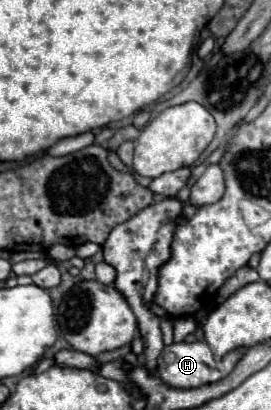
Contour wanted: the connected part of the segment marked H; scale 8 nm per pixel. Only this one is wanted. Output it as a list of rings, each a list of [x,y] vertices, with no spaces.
[[[177,342],[177,344],[163,348],[159,362],[157,362],[157,372],[159,372],[159,378],[171,388],[181,388],[181,390],[199,388],[203,384],[213,384],[213,382],[225,378],[227,374],[231,374],[231,370],[235,368],[235,362],[239,362],[243,352],[245,352],[243,348],[233,350],[217,362],[211,354],[211,348],[205,342],[191,342],[191,344],[189,342]]]

